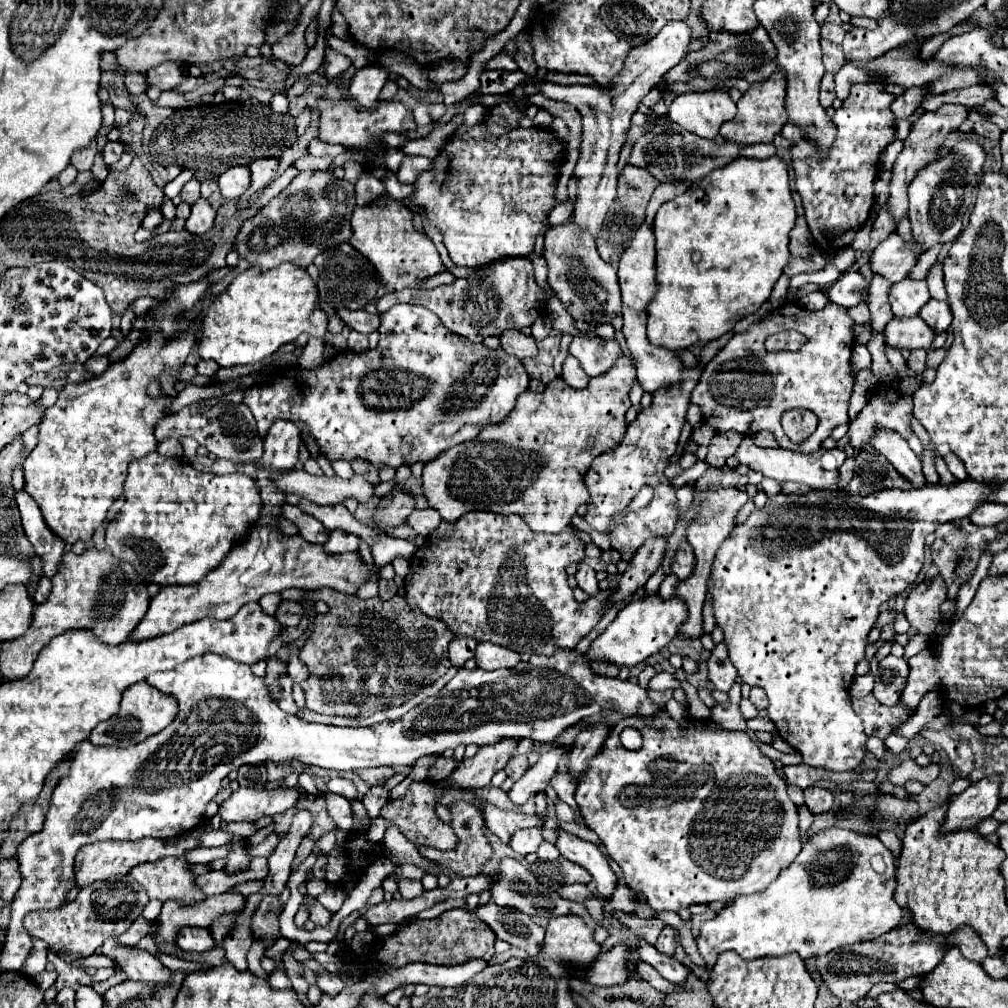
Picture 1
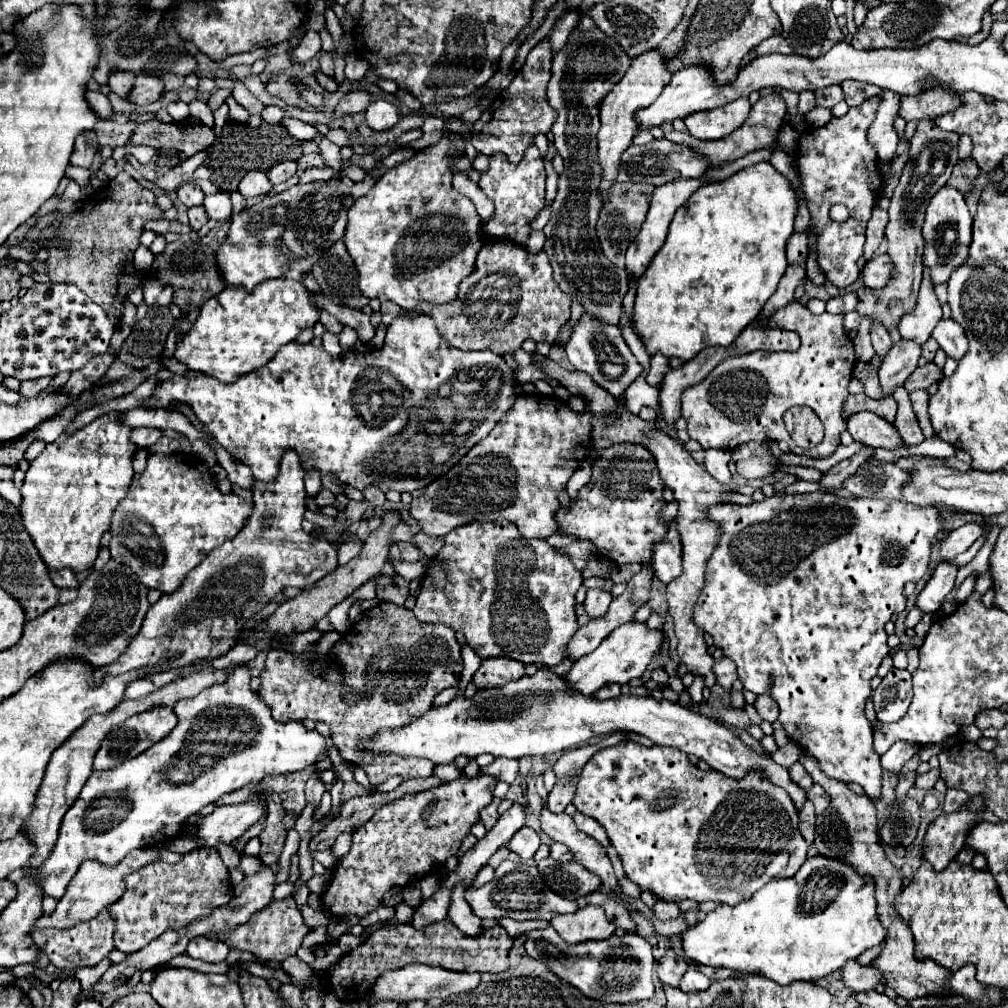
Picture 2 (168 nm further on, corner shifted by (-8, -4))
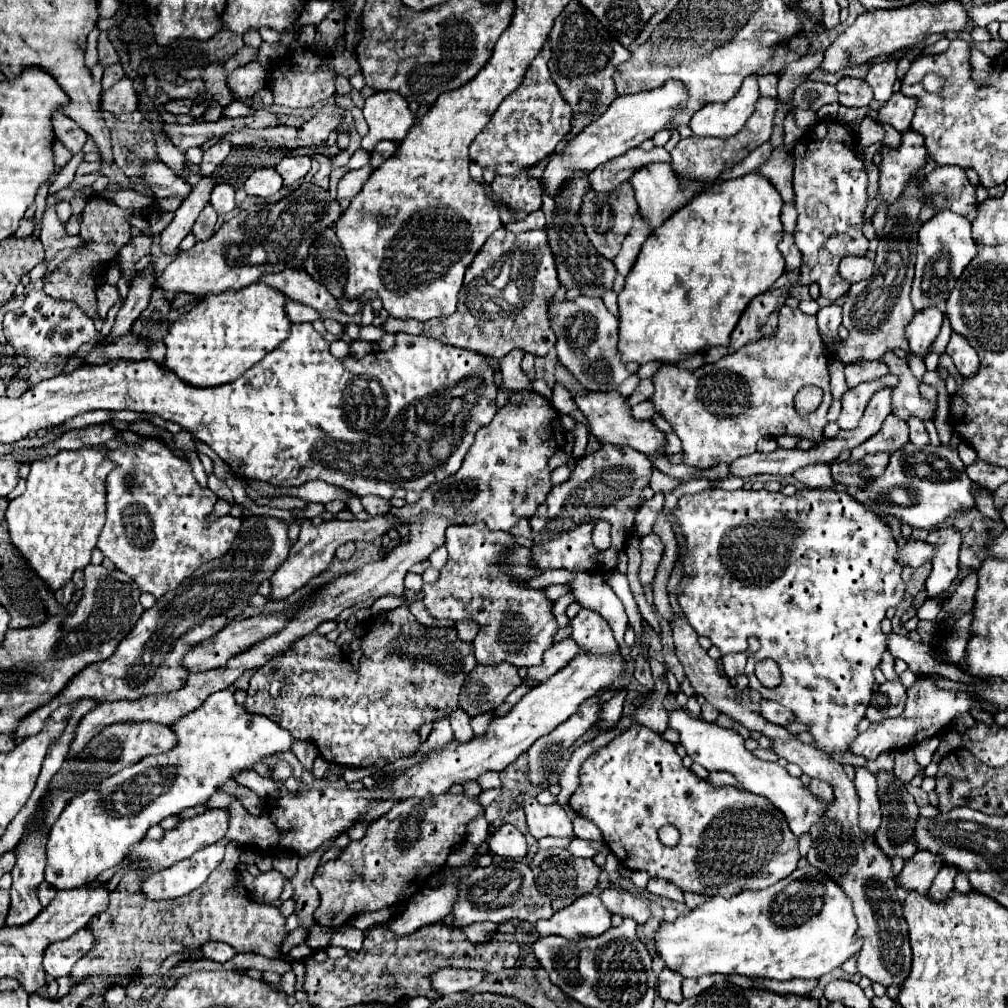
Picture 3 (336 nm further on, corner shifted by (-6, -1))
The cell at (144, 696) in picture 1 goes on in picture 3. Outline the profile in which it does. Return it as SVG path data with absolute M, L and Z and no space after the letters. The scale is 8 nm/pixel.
M139 722L139 724L113 724L105 728L101 734L91 738L81 754L69 756L63 766L57 770L57 774L47 784L47 796L41 796L35 810L35 824L43 822L43 830L49 832L55 824L55 820L61 816L63 808L69 804L69 800L75 794L81 794L87 790L87 784L97 784L103 780L103 776L113 776L119 770L137 764L141 758L149 754L163 754L169 752L175 746L177 738L165 724L155 722Z

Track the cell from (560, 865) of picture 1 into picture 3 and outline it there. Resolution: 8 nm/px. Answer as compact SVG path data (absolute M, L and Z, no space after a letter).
M551 848L551 850L539 850L531 860L531 870L535 876L535 884L541 890L541 894L551 898L553 910L561 910L575 902L579 896L593 892L597 880L599 880L599 866L589 858L577 858L569 854L567 848Z

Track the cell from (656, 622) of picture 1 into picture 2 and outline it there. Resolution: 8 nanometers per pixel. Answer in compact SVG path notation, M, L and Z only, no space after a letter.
M629 621L625 625L619 625L619 629L615 629L611 635L607 635L595 651L587 653L587 657L575 661L571 671L563 677L571 681L575 689L587 695L593 695L599 687L607 683L629 683L631 679L637 679L645 673L651 659L661 651L665 639L667 635L663 629L651 629L647 623L641 621Z

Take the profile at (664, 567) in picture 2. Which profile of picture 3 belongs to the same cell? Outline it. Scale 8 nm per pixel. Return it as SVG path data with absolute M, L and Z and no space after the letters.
M641 536L639 550L641 550L641 558L643 558L641 568L639 568L639 580L641 580L641 584L651 586L657 566L663 556L663 542L657 536Z

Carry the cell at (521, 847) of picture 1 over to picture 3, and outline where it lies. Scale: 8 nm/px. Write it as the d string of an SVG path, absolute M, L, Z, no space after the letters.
M503 824L499 826L487 840L489 852L507 856L507 858L521 858L527 854L527 842L525 836L513 826L513 824Z

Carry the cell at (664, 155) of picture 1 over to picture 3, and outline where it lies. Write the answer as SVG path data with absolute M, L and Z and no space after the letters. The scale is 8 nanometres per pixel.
M633 148L619 158L613 158L605 164L601 164L597 170L589 174L589 188L595 192L609 192L617 184L629 180L633 172L649 162L671 162L671 156L665 148L653 148L649 152L641 148Z

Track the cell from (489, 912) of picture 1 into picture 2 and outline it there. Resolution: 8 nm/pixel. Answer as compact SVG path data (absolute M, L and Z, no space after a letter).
M553 927L525 931L525 951L529 957L545 963L559 979L577 987L583 995L599 999L603 1003L631 1003L653 997L653 955L651 945L635 935L627 933L623 937L609 937L603 941L587 941L579 945L565 943Z

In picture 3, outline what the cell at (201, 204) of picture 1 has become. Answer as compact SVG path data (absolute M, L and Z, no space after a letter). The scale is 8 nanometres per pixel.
M227 182L217 184L213 188L213 194L211 194L211 206L217 210L217 214L229 214L235 208L233 196L235 196L235 188L233 186L229 186Z

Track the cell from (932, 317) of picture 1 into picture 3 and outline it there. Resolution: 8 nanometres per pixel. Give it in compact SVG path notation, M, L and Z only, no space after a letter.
M951 334L951 340L947 344L947 354L953 358L953 362L963 378L973 378L973 374L977 372L977 366L979 366L979 356L963 336Z

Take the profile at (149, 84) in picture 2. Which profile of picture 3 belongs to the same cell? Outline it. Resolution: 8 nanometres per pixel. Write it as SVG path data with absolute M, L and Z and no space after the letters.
M121 78L121 82L113 84L109 90L101 92L101 108L111 114L123 114L123 112L135 112L139 106L139 96L133 90L131 78Z

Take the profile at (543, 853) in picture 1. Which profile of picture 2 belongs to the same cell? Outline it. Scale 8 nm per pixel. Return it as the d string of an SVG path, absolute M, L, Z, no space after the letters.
M553 843L553 845L551 845L551 857L553 857L555 861L571 861L571 859L573 859L571 851L569 851L565 845L561 845L561 843Z

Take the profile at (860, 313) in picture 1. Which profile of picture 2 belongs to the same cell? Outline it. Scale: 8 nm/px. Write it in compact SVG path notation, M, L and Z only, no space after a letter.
M871 325L869 335L871 335L871 341L873 341L875 351L877 351L881 357L885 357L885 353L887 353L889 347L891 347L891 337L889 337L887 329L883 329L883 325Z

